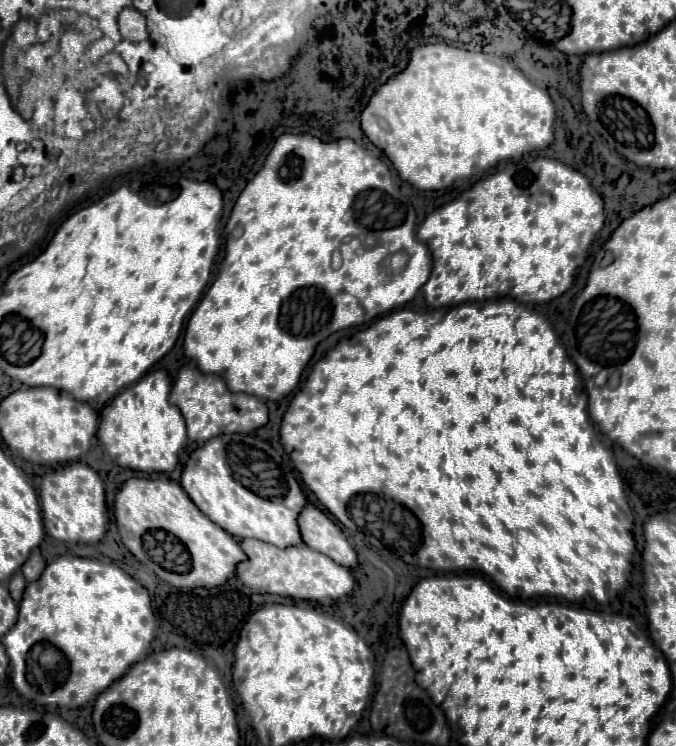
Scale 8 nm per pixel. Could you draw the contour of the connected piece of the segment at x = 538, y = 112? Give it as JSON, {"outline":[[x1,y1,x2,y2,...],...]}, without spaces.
{"outline":[[443,43,413,49,407,69,379,87,361,113,361,129,371,143,389,157,403,181,421,191,447,189,457,179,481,175,501,161,547,149,555,141,553,125,555,105,549,93,531,83,515,65,497,55,457,49]]}

